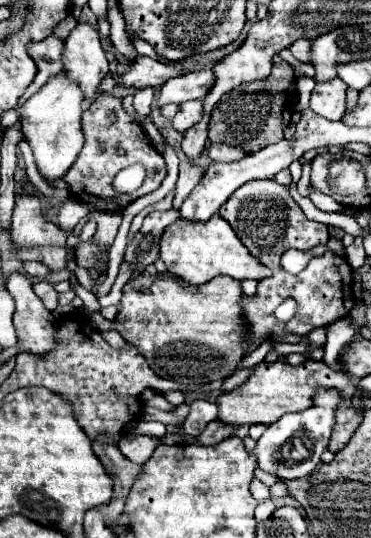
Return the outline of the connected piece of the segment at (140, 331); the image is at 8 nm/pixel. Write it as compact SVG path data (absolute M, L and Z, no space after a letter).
M144 275L134 277L124 285L124 295L120 301L120 311L114 321L114 329L146 357L150 369L162 377L180 381L184 385L202 385L218 379L226 379L236 373L238 363L246 355L248 343L248 321L242 309L242 287L240 281L232 277L216 277L204 285L188 285L176 277L164 275Z

